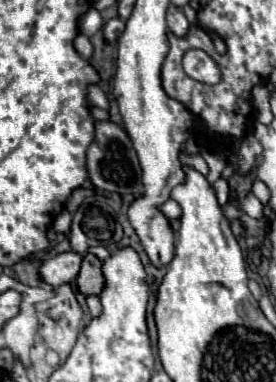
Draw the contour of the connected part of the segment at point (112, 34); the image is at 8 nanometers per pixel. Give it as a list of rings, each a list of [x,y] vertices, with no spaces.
[[[108,20],[108,22],[104,24],[104,40],[106,40],[108,44],[116,42],[116,40],[118,40],[118,34],[122,32],[122,28],[124,28],[124,22],[122,22],[122,20]]]

